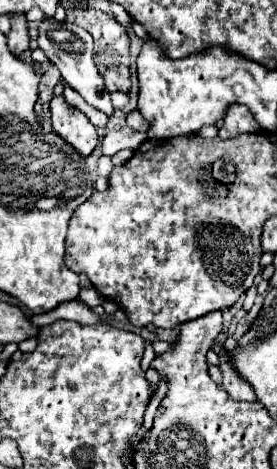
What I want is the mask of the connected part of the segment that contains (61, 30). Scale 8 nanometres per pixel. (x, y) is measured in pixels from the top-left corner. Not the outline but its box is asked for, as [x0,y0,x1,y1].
[37,18,115,116]

